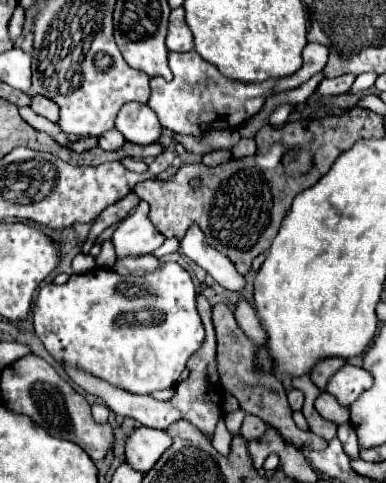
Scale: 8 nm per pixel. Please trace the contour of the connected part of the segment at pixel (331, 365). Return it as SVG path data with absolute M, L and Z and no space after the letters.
M334 356L334 358L324 358L324 360L320 360L320 362L312 368L310 380L312 380L320 390L324 390L328 378L330 378L342 364L344 364L344 360L342 360L342 358L336 358L336 356Z

